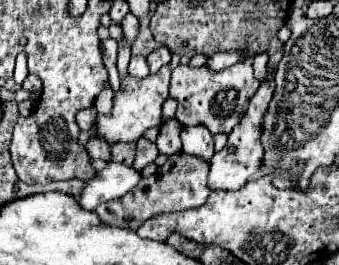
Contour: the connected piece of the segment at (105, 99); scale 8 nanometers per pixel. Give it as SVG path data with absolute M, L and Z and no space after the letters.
M107 84L107 88L103 88L101 92L99 92L99 98L95 100L95 108L97 110L103 110L105 114L111 110L111 100L113 100L113 90L111 90L111 86Z

